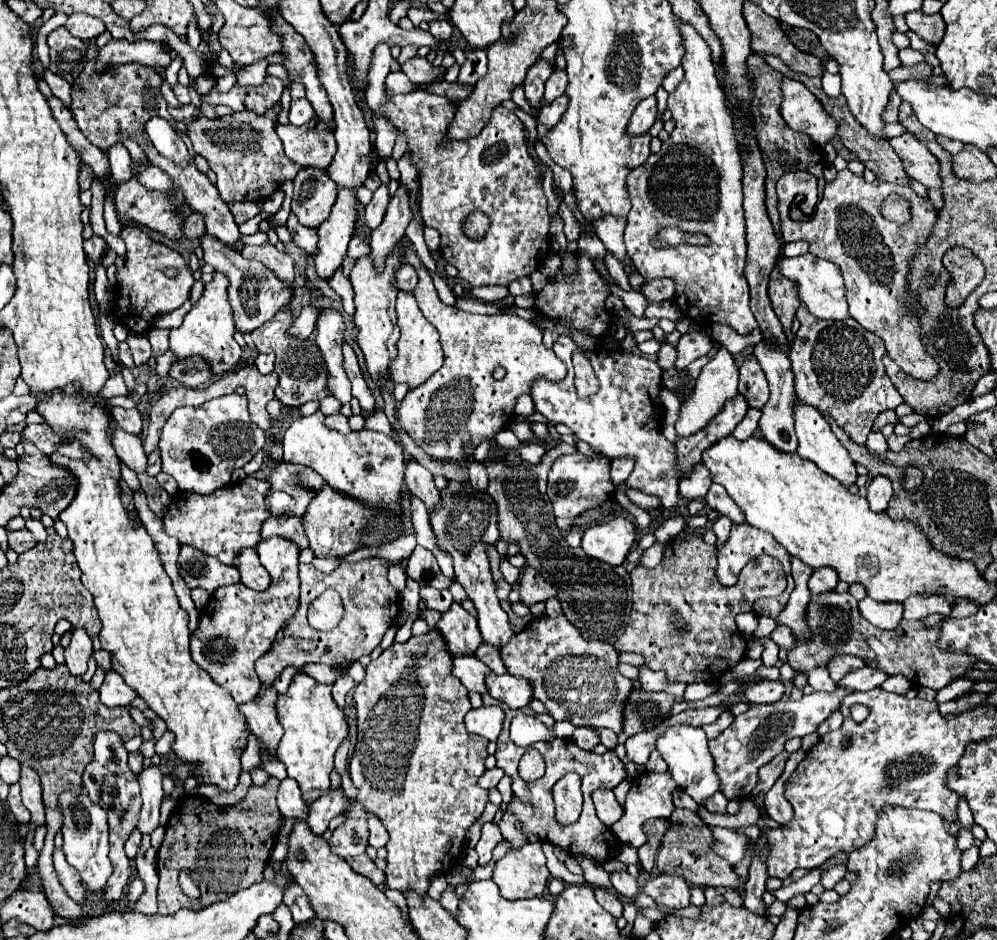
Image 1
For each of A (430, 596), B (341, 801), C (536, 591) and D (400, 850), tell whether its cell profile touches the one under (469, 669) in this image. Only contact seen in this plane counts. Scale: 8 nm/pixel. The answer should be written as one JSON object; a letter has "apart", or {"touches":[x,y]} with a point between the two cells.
{"A":"apart","B":"apart","C":"apart","D":{"touches":[458,676]}}

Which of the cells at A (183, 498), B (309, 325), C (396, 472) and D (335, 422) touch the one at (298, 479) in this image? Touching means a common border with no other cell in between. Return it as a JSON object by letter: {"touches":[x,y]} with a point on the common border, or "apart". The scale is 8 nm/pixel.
{"A":{"touches":[267,499]},"B":"apart","C":{"touches":[307,467]},"D":"apart"}

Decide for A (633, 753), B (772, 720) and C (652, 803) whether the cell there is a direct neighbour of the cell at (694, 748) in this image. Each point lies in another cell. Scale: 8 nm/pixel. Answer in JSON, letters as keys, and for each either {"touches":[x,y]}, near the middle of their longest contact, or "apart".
{"A":{"touches":[658,738]},"B":{"touches":[714,764]},"C":{"touches":[672,779]}}

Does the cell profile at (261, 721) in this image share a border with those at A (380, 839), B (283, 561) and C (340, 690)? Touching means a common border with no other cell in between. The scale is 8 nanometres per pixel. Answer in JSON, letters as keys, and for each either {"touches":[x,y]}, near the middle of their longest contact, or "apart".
{"A":"apart","B":{"touches":[252,698]},"C":"apart"}

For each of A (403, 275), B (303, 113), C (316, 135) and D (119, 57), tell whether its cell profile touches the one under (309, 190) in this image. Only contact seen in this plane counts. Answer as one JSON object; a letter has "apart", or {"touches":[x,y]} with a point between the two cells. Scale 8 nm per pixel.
{"A":"apart","B":"apart","C":{"touches":[313,167]},"D":"apart"}

